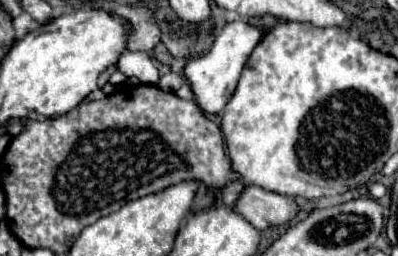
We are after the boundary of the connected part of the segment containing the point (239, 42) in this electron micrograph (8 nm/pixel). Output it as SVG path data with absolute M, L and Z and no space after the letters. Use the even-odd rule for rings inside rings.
M243 20L227 22L219 30L219 34L215 36L213 48L205 56L199 56L199 58L193 58L193 60L187 62L185 76L189 78L189 82L193 86L197 106L201 110L205 110L207 114L219 114L225 108L225 104L233 96L233 90L239 82L241 70L243 70L249 54L253 52L257 42L261 42L261 38L263 38L263 30L249 24L249 22L243 22Z

